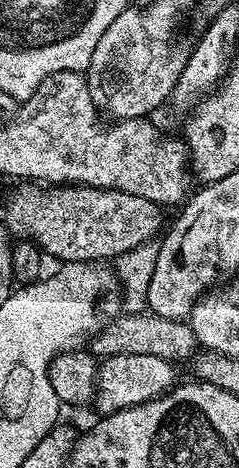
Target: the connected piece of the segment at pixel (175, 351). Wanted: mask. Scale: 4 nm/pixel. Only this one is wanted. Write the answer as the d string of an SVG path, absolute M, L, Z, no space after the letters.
M125 312L91 339L89 349L100 360L113 356L161 356L161 360L180 364L185 358L194 359L200 344L190 321L165 318L150 312Z

